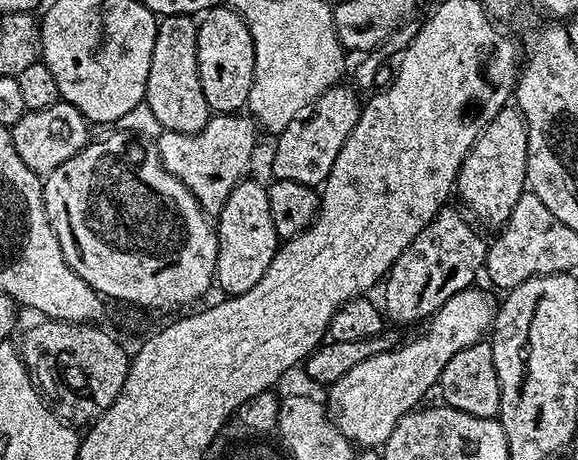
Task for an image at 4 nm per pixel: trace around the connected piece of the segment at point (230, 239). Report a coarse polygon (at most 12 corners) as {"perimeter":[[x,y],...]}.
{"perimeter":[[250,177],[218,216],[218,287],[254,289],[276,234],[268,187]]}

